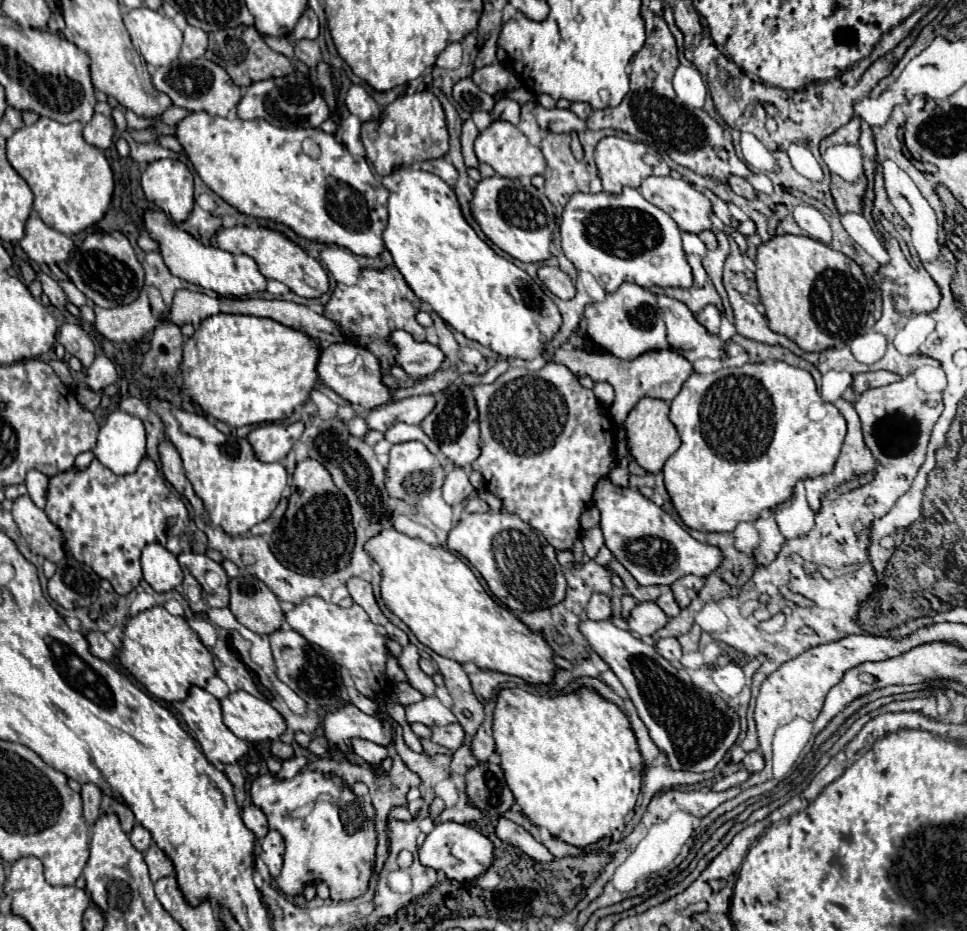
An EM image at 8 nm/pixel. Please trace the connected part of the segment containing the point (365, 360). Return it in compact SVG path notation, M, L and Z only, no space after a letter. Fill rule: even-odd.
M356 344L324 346L318 362L318 376L328 388L332 388L336 394L340 394L344 400L348 400L354 406L360 404L372 410L392 400L392 390L384 384L384 372L380 372L380 364L376 364L376 356L372 356L372 352Z

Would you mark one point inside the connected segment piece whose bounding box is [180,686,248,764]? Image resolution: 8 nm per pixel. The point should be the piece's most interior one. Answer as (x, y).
(201, 711)

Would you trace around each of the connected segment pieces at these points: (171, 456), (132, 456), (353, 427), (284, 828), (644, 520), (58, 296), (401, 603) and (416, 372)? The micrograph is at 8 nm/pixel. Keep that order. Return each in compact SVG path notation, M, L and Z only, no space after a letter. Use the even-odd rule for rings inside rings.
M162 442L162 444L160 444L160 458L162 458L162 468L164 468L166 480L192 504L196 518L204 520L204 506L202 506L202 500L194 494L192 484L190 484L190 480L188 480L186 474L184 474L182 460L180 460L176 448L174 448L172 444L168 444L168 442Z
M112 410L100 428L94 454L114 474L134 472L138 462L146 456L142 420L124 410Z
M352 418L352 420L348 420L346 422L348 424L348 432L352 432L352 436L364 436L366 432L368 432L368 428L366 428L366 422L364 422L364 418Z
M300 770L292 780L276 780L274 774L266 774L258 776L252 782L250 798L252 804L266 814L268 828L280 832L280 836L286 842L284 868L280 876L274 878L280 892L284 892L286 896L298 896L302 894L306 884L324 882L330 888L330 898L338 902L338 900L358 898L368 890L368 882L376 864L376 824L374 824L376 810L372 808L370 802L360 800L342 782L340 776L324 774L318 770L314 772Z
M602 478L596 484L592 498L600 512L604 546L624 568L628 568L638 584L672 584L680 576L706 576L720 566L722 554L716 546L694 540L668 512L644 498L638 490L622 488L608 478Z
M42 272L38 274L38 280L42 282L42 290L44 290L44 294L50 298L52 306L64 310L66 304L68 304L68 298L64 296L64 290L58 286L58 282L54 282L50 276L46 276L46 274L42 274Z
M384 528L368 538L364 550L382 568L382 602L424 646L444 658L474 662L478 668L512 674L532 684L552 680L556 664L546 640L530 632L508 610L504 614L504 606L482 588L474 572L458 556L394 528Z
M404 330L392 332L388 340L396 344L396 366L400 366L410 378L434 374L444 360L444 354L438 346L430 342L416 342Z

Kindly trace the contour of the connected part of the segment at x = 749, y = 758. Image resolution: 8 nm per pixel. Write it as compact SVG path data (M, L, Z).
M756 750L756 752L748 752L746 758L742 760L742 764L744 764L744 768L746 768L750 774L760 772L760 770L764 768L764 756L760 756L758 750Z

